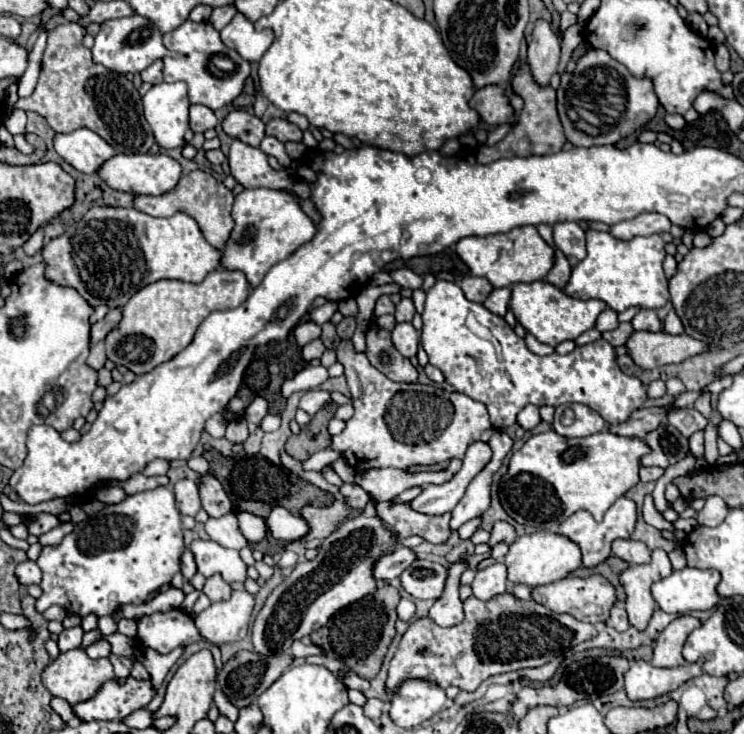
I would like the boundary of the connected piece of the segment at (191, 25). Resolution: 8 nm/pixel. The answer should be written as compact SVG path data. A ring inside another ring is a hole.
M185 21L179 29L173 33L163 35L163 45L173 51L173 57L163 59L163 79L167 83L173 81L185 81L189 85L189 101L191 103L201 103L207 105L209 109L217 111L225 105L229 105L243 89L245 79L249 77L249 63L239 57L237 51L229 49L223 45L219 39L219 31L211 27L211 23L195 23L195 21ZM215 55L225 55L235 63L233 71L221 71L211 63L211 57Z

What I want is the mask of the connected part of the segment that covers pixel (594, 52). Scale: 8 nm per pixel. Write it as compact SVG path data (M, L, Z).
M589 49L573 73L561 75L557 89L557 111L565 129L567 141L577 147L615 145L619 139L635 133L657 113L659 101L649 79L635 79L625 65L613 61L601 49Z

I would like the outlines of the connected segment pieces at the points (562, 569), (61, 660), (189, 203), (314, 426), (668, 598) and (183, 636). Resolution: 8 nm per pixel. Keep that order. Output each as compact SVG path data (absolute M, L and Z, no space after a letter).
M535 531L531 535L517 537L517 541L509 547L509 553L505 555L505 565L509 569L507 577L511 583L537 587L537 585L559 581L561 577L567 577L571 571L579 569L581 551L579 551L579 545L565 535L559 535L553 531Z
M71 649L69 653L65 651L43 669L43 685L51 691L51 695L61 697L71 705L91 699L111 679L113 679L113 665L109 663L109 659L89 659L83 649Z
M197 169L197 171L191 171L189 175L181 177L179 185L169 191L169 193L163 193L159 197L147 197L147 195L135 195L135 207L147 215L153 215L153 217L171 217L173 213L181 211L181 213L187 213L189 217L193 217L207 243L211 243L215 249L221 249L221 245L225 245L225 237L229 237L229 233L233 231L233 217L231 217L231 205L233 205L233 193L221 183L217 181L213 175Z
M329 403L327 407L319 409L311 421L301 429L299 435L291 435L285 443L285 451L297 459L297 461L303 461L307 457L311 457L313 453L321 451L321 449L327 449L331 445L331 435L327 433L327 423L329 419L333 417L337 405L335 403Z
M685 567L651 585L653 599L665 613L687 613L713 609L719 603L715 587L721 575L713 569Z
M171 609L165 613L153 613L139 621L139 645L155 649L157 653L169 653L179 645L201 641L201 633L195 627L189 613L183 609Z

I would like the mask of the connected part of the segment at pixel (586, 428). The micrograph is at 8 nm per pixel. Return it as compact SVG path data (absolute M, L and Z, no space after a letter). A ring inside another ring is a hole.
M569 403L569 405L561 405L557 407L555 411L555 423L553 423L553 429L563 435L563 437L585 437L585 435L593 435L593 433L599 433L607 427L607 423L603 421L603 417L589 409L587 405L581 405L581 403ZM565 409L571 409L575 413L575 421L571 425L563 425L561 423L561 415Z

